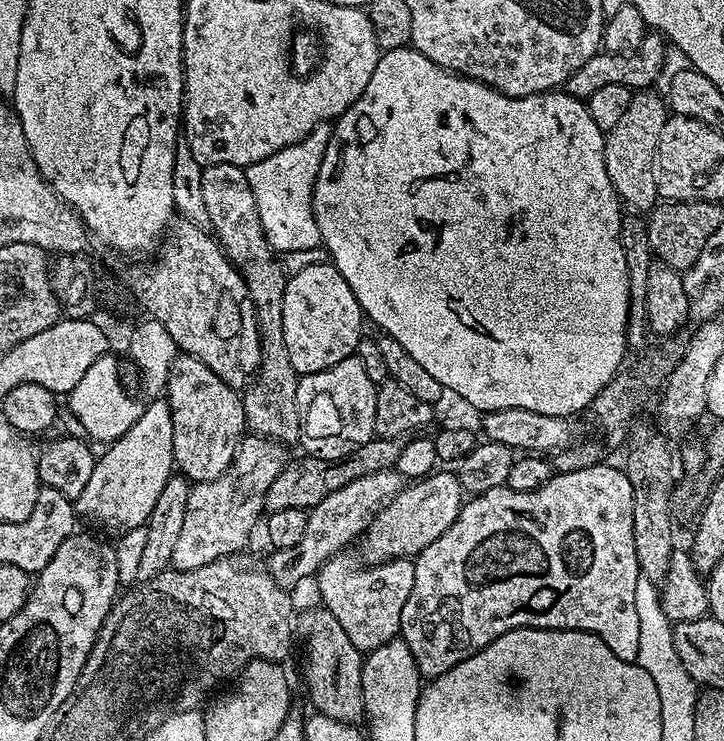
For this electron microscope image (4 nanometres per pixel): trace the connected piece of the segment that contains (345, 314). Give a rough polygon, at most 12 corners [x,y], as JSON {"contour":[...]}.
{"contour":[[331,262],[284,286],[297,377],[355,353],[362,313]]}

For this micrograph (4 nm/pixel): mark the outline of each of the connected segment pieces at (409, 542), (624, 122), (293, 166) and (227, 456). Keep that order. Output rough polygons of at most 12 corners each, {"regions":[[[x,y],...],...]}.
{"regions":[[[455,471],[411,481],[359,544],[368,564],[416,557],[466,493]],[[636,90],[606,133],[606,174],[629,209],[656,207],[656,151],[670,109]],[[323,123],[247,165],[273,253],[321,247],[312,195]],[[200,359],[169,365],[173,456],[218,479],[247,429],[241,393]]]}

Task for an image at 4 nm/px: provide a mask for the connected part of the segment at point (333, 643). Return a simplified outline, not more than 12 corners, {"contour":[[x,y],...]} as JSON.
{"contour":[[323,606],[304,616],[319,715],[364,720],[364,656]]}

